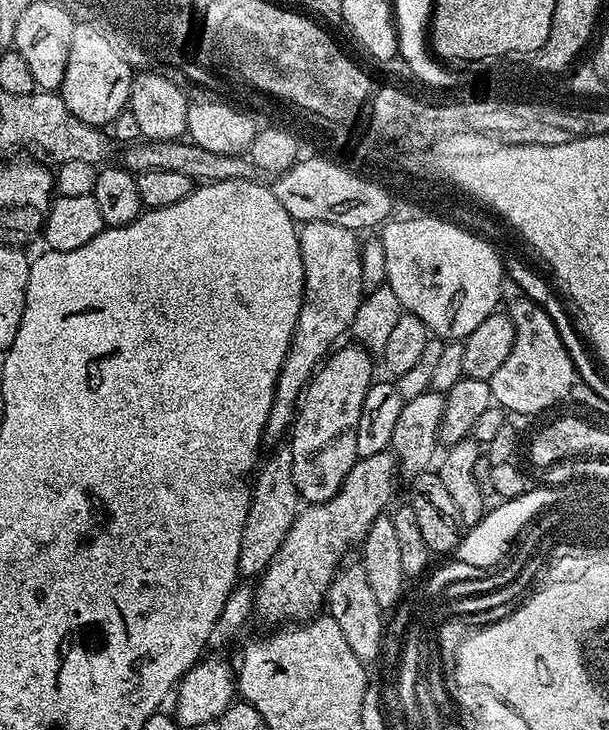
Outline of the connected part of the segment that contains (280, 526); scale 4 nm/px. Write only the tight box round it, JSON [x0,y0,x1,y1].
[237,444,302,579]

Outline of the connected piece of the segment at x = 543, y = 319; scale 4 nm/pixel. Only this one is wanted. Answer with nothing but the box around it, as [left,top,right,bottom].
[488,298,578,416]

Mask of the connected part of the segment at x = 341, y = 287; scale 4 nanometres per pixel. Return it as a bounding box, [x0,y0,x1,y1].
[264,220,366,442]

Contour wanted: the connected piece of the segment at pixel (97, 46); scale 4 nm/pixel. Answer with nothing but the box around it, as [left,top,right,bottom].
[58,23,134,128]

